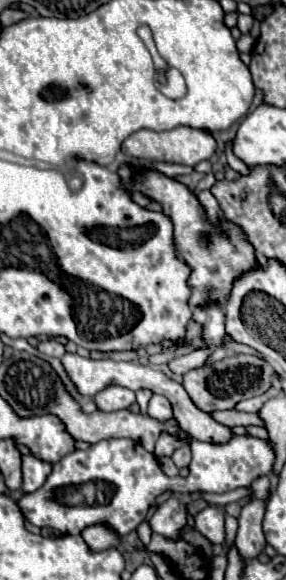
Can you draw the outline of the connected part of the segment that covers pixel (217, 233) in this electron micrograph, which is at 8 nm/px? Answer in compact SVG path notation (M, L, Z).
M133 161L129 165L133 169L133 177L131 177L131 183L123 183L125 189L129 193L139 191L151 201L159 203L163 207L163 213L173 221L173 241L175 241L177 255L191 269L191 275L187 281L191 289L189 305L191 307L225 305L229 289L233 287L233 281L241 277L241 273L247 273L249 269L257 269L257 265L261 265L261 259L257 257L253 245L249 245L249 239L245 237L245 233L241 233L241 227L233 225L227 219L223 219L219 225L211 223L197 195L187 185L159 173L157 169L147 169L139 161Z

